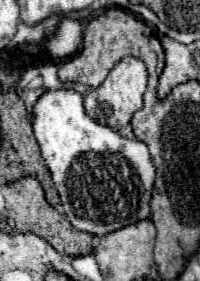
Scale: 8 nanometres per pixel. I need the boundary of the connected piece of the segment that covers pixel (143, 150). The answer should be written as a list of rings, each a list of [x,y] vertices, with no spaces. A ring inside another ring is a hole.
[[[55,89],[45,91],[33,105],[33,133],[41,147],[41,155],[53,175],[55,189],[61,197],[61,205],[65,209],[65,215],[69,223],[79,229],[87,231],[91,235],[103,237],[111,231],[117,231],[121,227],[133,225],[141,219],[149,219],[149,199],[153,193],[153,179],[155,179],[155,167],[149,157],[149,149],[145,143],[137,139],[125,139],[117,131],[95,123],[83,107],[83,95],[75,89]]]

